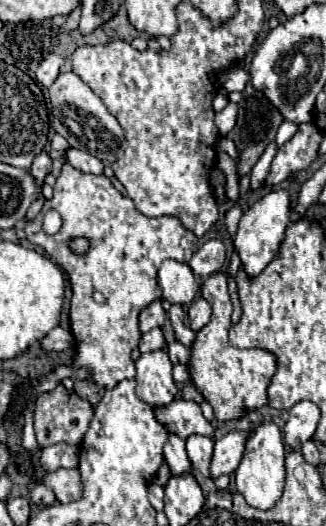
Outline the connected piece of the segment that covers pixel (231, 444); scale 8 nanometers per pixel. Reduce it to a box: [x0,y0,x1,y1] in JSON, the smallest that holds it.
[211,431,249,479]

